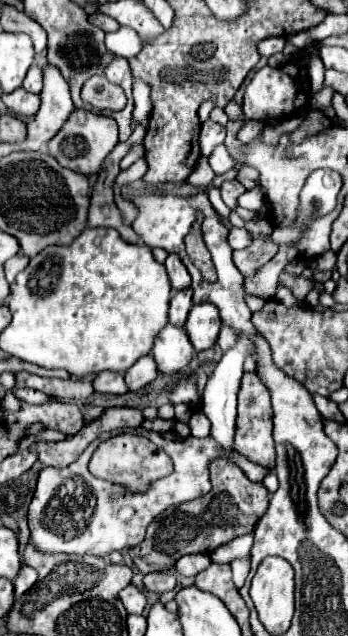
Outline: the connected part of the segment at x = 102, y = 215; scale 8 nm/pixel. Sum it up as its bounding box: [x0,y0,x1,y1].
[88,123,146,243]

